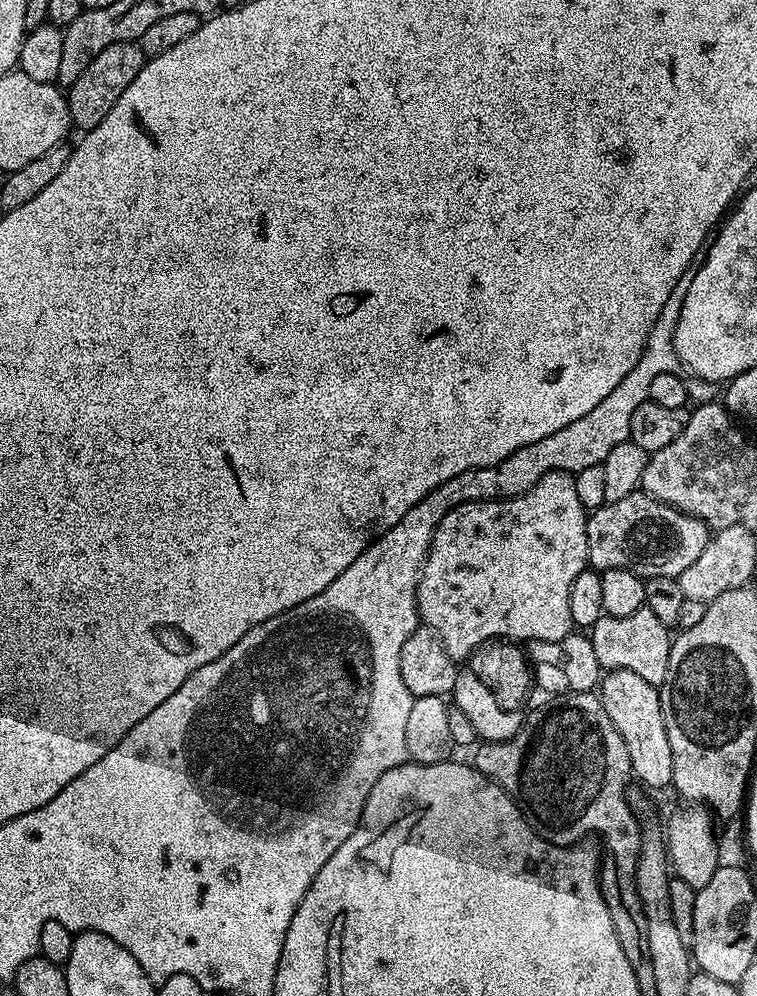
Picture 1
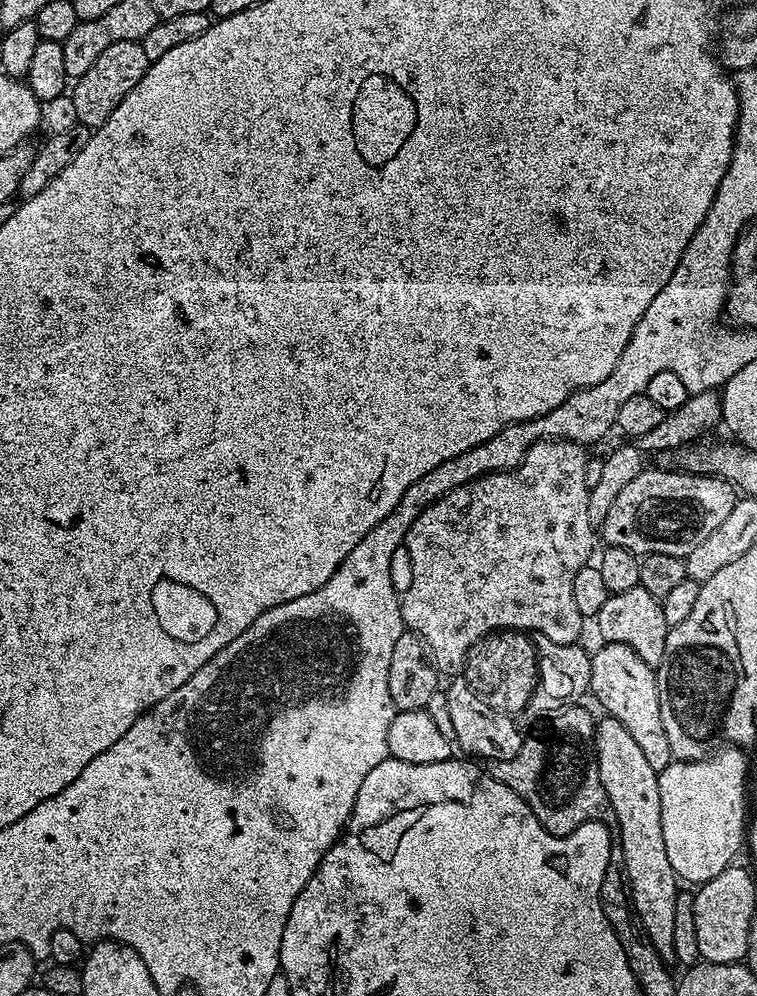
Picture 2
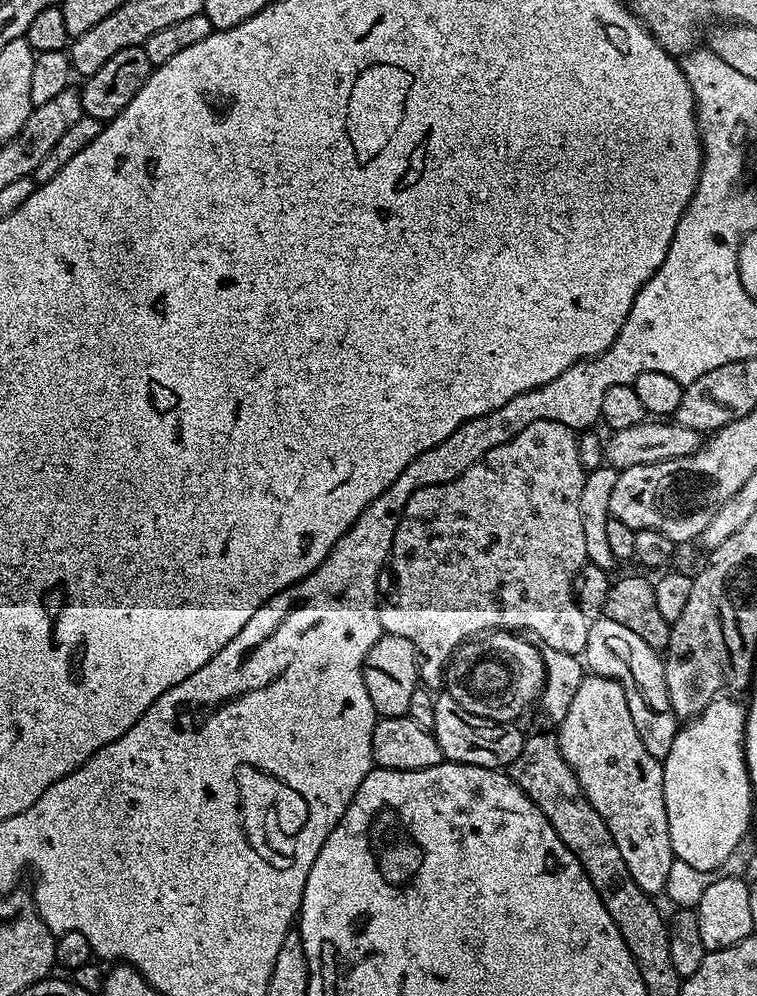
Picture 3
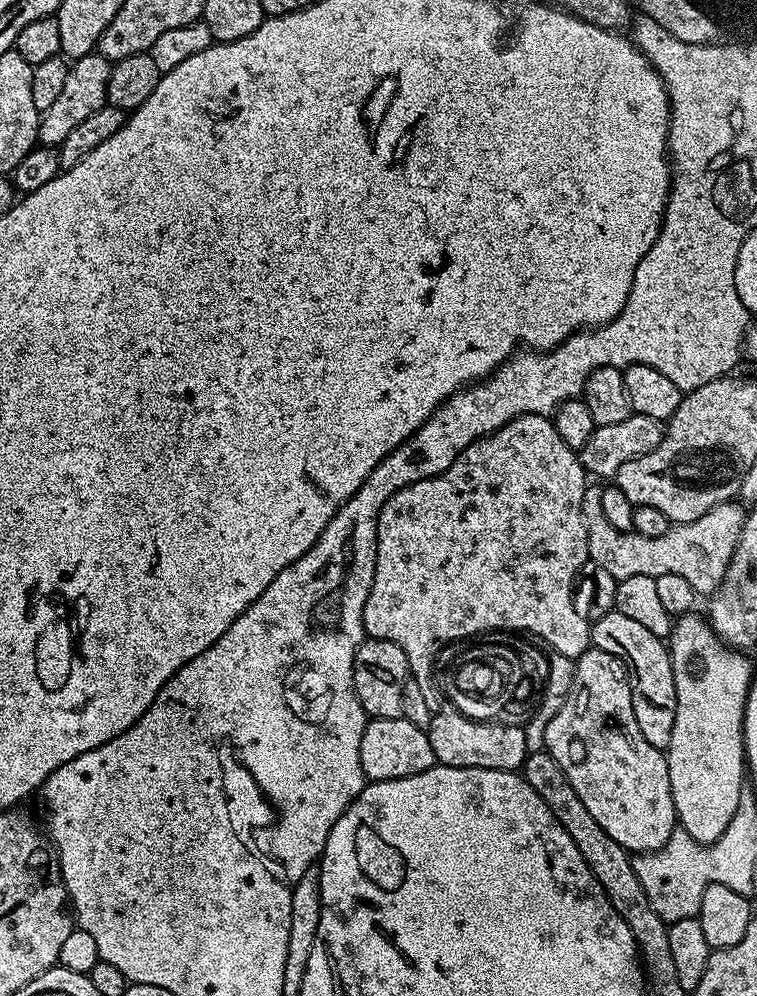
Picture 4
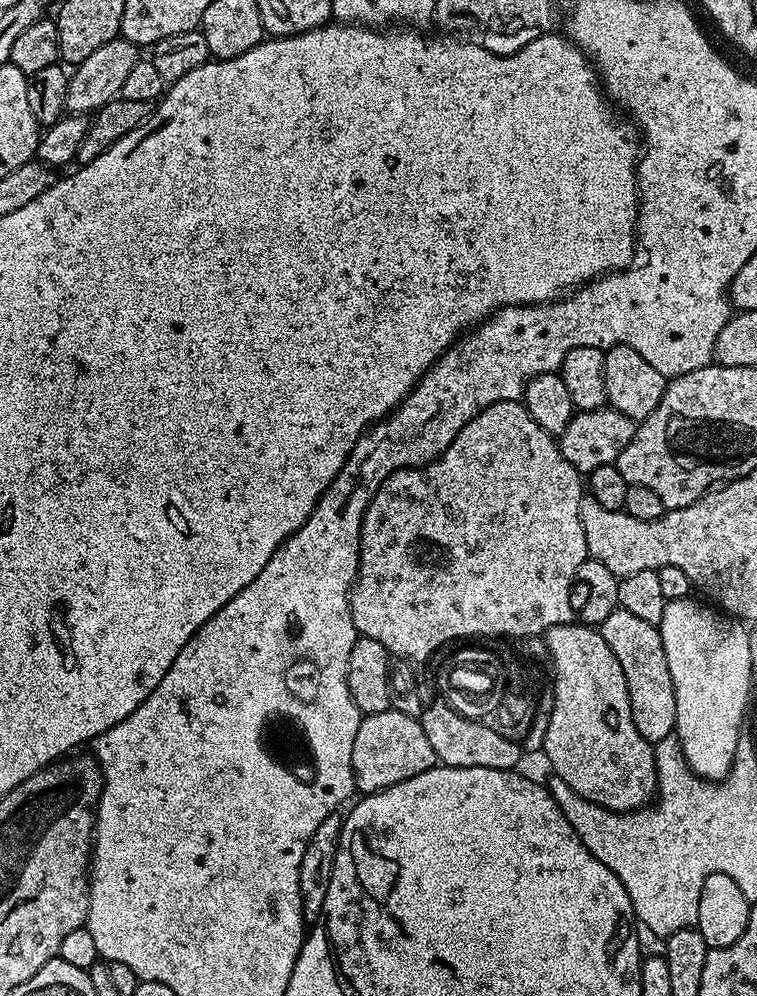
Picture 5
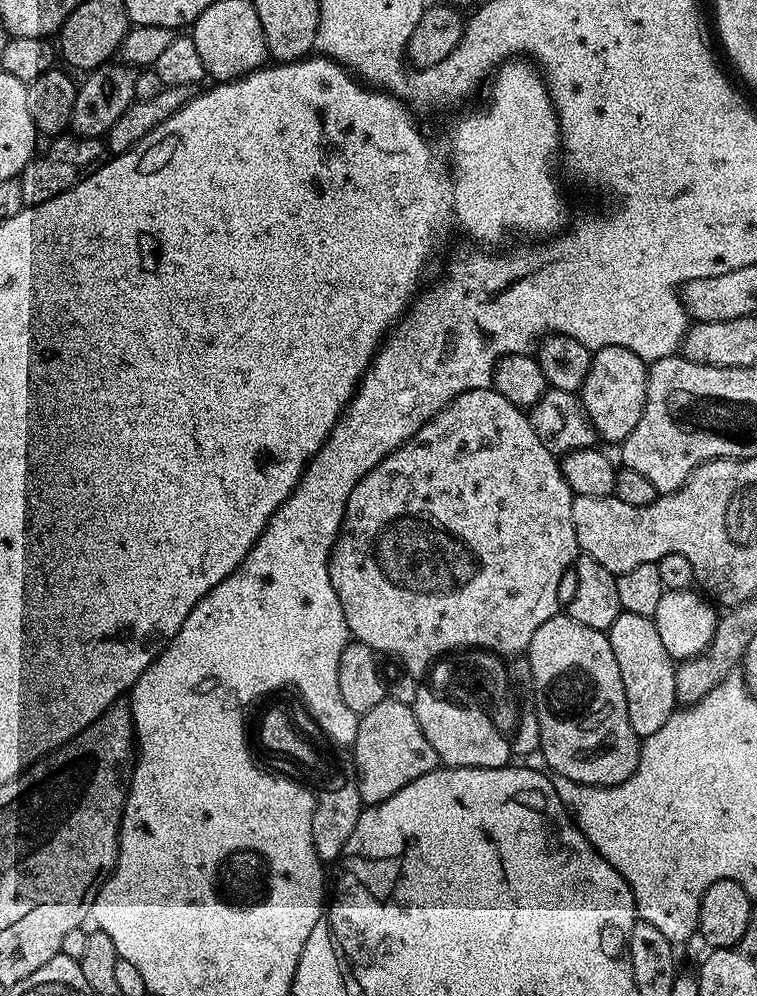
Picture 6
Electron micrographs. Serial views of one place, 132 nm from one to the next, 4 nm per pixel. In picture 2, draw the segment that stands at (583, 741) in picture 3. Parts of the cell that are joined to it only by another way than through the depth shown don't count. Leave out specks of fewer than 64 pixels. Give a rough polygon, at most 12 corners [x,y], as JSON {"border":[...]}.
{"border":[[596,725],[598,774],[630,903],[675,961],[678,879],[666,856],[659,778],[630,730]]}

